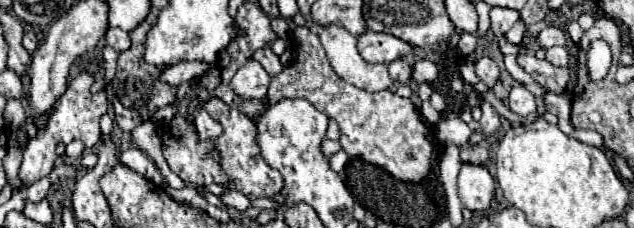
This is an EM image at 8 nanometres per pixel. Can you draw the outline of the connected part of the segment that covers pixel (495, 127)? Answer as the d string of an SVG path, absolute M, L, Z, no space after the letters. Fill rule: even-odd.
M481 100L481 110L483 110L483 116L481 116L481 120L479 120L481 130L483 130L487 136L499 132L499 128L501 128L501 116L497 114L497 110L495 110L487 100Z

